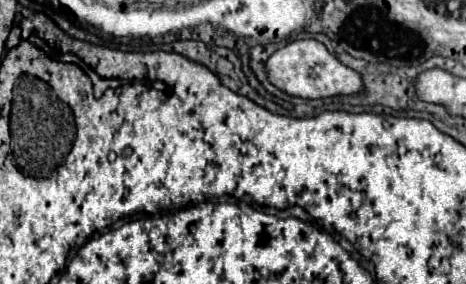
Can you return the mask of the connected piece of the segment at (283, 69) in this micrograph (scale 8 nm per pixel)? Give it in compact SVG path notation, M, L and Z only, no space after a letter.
M306 38L306 40L294 40L286 44L284 48L276 50L268 60L266 60L266 74L268 80L280 88L282 92L290 96L300 96L300 98L328 98L336 94L358 94L362 90L362 80L360 74L346 68L336 56L332 56L326 46L318 40Z

